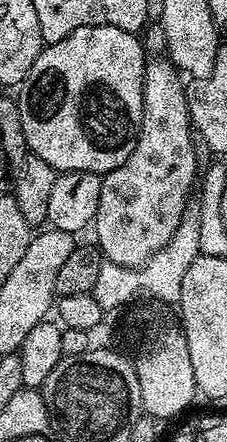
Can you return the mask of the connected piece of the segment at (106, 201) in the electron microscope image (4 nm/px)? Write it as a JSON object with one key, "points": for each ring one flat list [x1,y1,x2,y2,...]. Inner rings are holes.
{"points":[[157,54,152,58,146,59,145,73,143,74,143,90,142,90,142,128,138,141,135,143,135,150,131,152,131,156,118,169,104,173,101,177,101,189,99,190,99,210,94,218,91,228,97,231,97,239,95,244,100,249,102,256,108,263,118,264,124,268,134,270,140,269,148,264,156,252,160,252,162,248,166,248,169,239,175,234,175,230,181,225,182,220,187,215,185,207,189,204,189,195,199,184,199,167,197,168,197,148,193,145,195,142,195,129,193,127,193,119,189,116,189,107,187,106,187,98,185,97,186,81,183,79,182,73,178,71,176,65,166,58,164,55]]}

